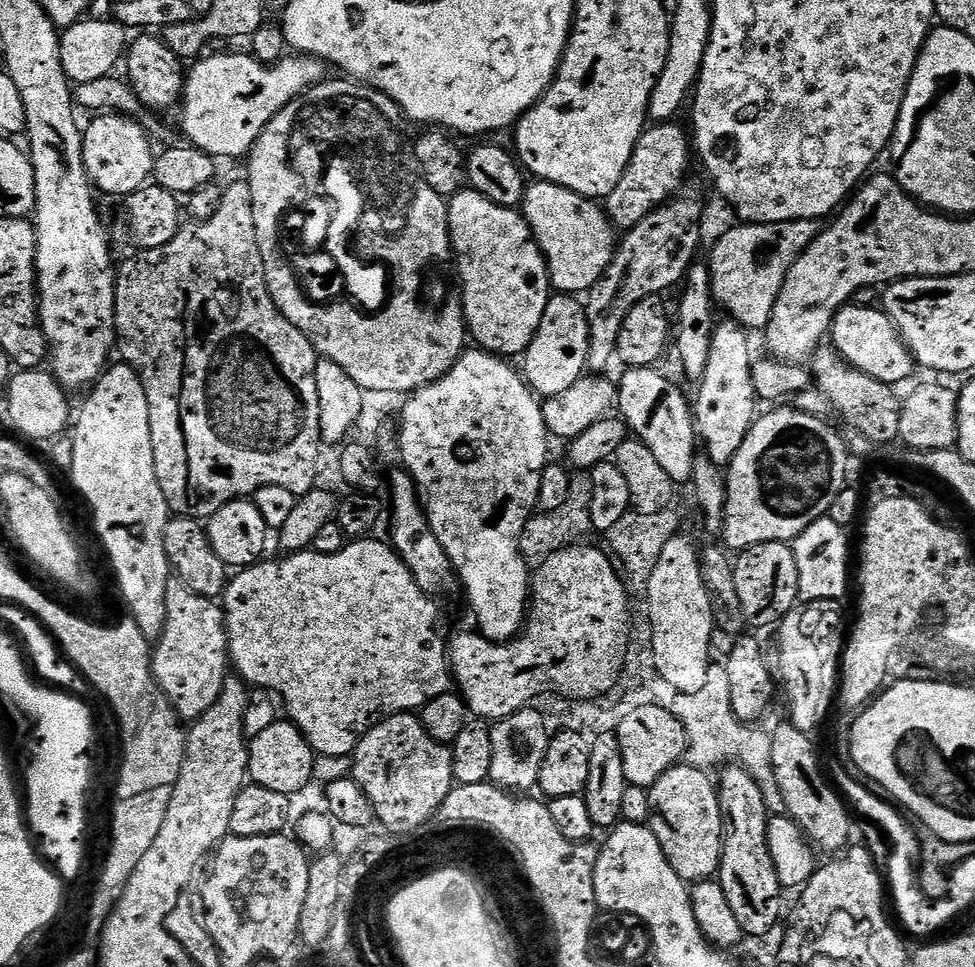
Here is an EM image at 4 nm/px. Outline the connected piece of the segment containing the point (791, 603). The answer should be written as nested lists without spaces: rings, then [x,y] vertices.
[[[762,542],[743,549],[735,557],[734,586],[738,590],[738,599],[742,605],[742,614],[748,628],[768,628],[779,625],[784,617],[789,616],[800,600],[798,590],[798,562],[794,562],[791,543]]]

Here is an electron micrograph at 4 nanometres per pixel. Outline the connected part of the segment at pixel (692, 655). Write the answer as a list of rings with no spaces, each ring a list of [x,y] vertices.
[[[677,534],[662,546],[654,574],[646,585],[647,623],[652,625],[652,649],[658,674],[682,695],[698,694],[706,684],[710,665],[708,647],[712,644],[712,603],[702,582],[700,552],[684,534]]]

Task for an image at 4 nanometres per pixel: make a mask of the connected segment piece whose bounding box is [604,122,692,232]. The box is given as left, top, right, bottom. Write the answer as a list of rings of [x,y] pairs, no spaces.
[[[676,122],[655,123],[645,129],[635,144],[634,154],[631,155],[630,162],[623,171],[621,181],[604,200],[604,209],[608,213],[608,219],[617,229],[624,232],[632,229],[642,222],[647,214],[673,199],[683,189],[681,188],[682,182],[688,172],[690,158],[692,159],[692,146],[687,129],[678,125],[679,123]]]

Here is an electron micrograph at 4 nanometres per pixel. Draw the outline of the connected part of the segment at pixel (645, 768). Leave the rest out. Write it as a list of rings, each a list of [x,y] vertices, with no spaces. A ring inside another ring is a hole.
[[[656,705],[641,706],[638,710],[619,717],[620,725],[614,728],[620,749],[622,767],[626,770],[629,784],[649,789],[666,770],[681,763],[687,752],[687,736],[681,722],[670,709],[660,709]]]

